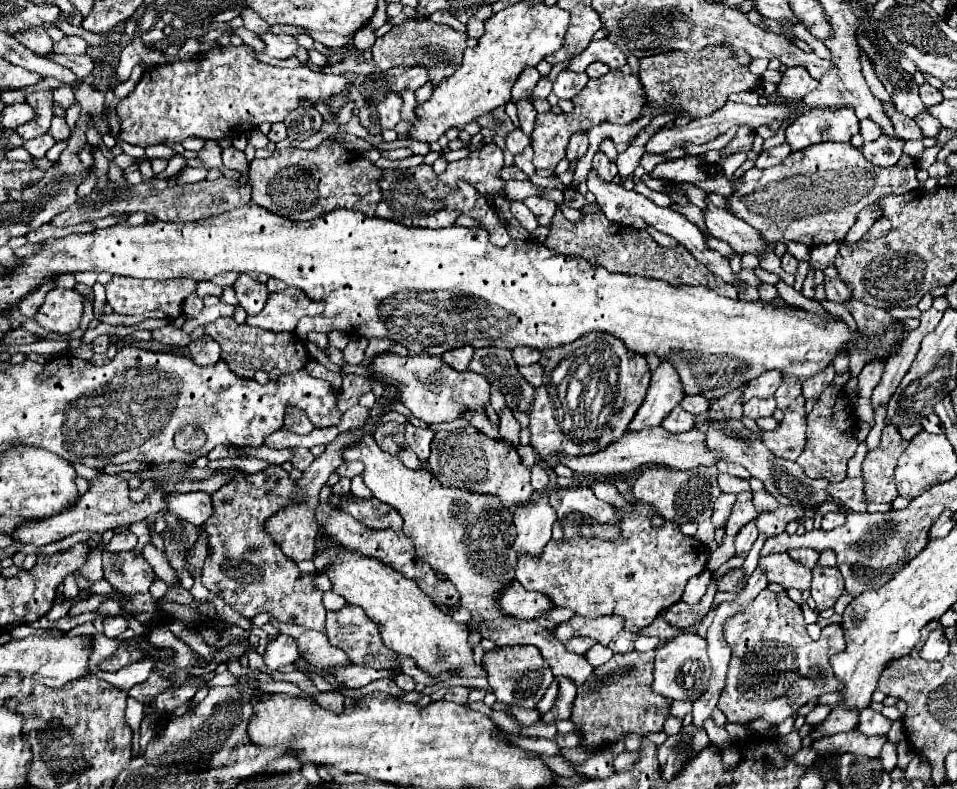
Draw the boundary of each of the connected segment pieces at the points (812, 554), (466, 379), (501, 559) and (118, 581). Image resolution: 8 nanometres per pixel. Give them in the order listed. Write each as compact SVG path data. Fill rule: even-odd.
M789 549L787 555L795 561L799 561L801 565L805 567L815 567L817 565L817 559L819 559L819 553L815 549Z
M381 353L371 359L369 373L383 385L395 387L397 399L421 421L445 423L457 419L465 411L481 411L489 401L489 383L483 375L473 371L455 371L439 355L395 355Z
M363 435L357 443L345 447L343 459L361 461L365 465L361 473L365 485L373 491L373 497L401 513L405 521L403 531L407 531L407 535L411 535L415 541L417 555L435 571L453 581L461 595L461 605L467 607L473 617L481 617L473 619L469 627L479 627L481 635L489 637L497 647L507 643L527 643L539 647L555 677L565 675L577 685L583 685L587 675L593 671L585 657L569 653L563 643L539 621L523 621L505 615L495 603L495 595L515 581L517 567L517 553L513 549L517 535L513 513L499 501L499 497L469 493L463 489L445 489L427 469L407 469L399 459L381 451L373 435Z
M131 551L127 553L102 554L102 565L105 579L115 587L115 591L123 595L149 593L151 583L157 579L155 571L143 557L135 557Z

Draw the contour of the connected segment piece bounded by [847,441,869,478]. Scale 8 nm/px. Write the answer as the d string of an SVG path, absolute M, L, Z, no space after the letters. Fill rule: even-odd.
M862 442L857 447L855 456L853 456L847 464L847 477L860 477L862 475L862 463L868 452L866 442Z

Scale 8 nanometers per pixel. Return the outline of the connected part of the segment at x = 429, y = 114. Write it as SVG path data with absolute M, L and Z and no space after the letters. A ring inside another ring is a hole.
M519 1L517 5L491 15L485 21L483 39L479 39L477 47L465 49L459 69L435 87L431 99L415 107L415 121L411 121L407 139L433 143L441 135L445 135L447 129L463 127L477 117L493 111L495 107L505 107L511 101L511 89L523 69L537 65L543 57L563 45L567 23L567 11L559 9L557 5L547 7L545 3L529 7L529 3Z

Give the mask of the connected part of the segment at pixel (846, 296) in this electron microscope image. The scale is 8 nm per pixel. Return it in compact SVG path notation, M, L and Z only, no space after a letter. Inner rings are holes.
M839 277L825 283L825 293L827 293L827 299L835 301L835 303L845 303L845 301L853 299L851 291L847 289L847 285Z

